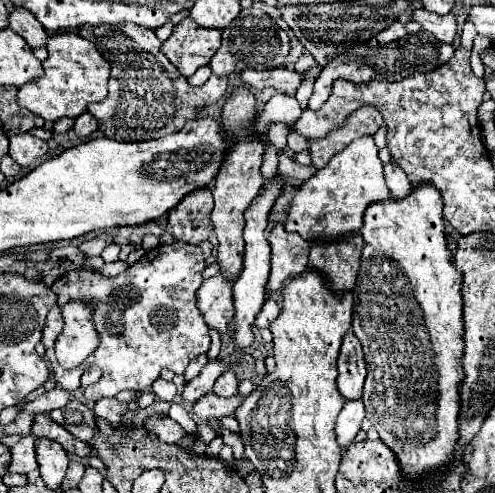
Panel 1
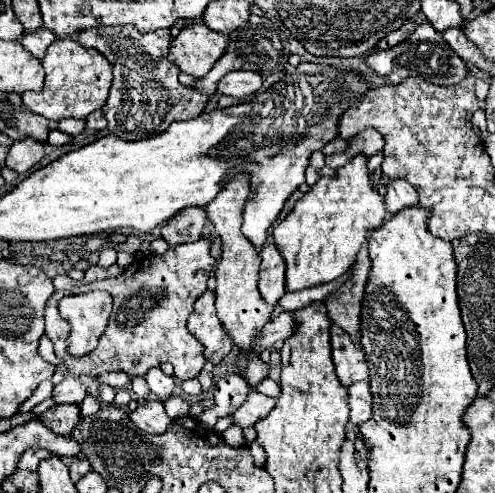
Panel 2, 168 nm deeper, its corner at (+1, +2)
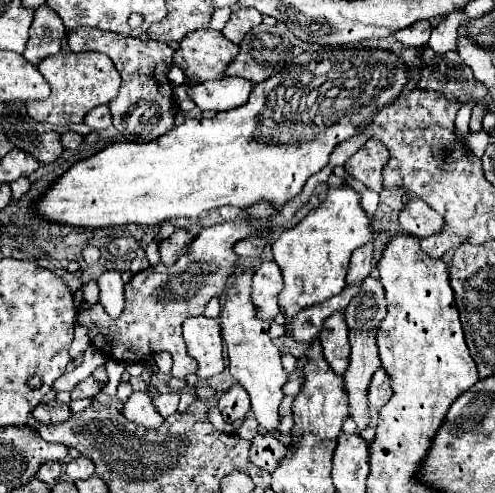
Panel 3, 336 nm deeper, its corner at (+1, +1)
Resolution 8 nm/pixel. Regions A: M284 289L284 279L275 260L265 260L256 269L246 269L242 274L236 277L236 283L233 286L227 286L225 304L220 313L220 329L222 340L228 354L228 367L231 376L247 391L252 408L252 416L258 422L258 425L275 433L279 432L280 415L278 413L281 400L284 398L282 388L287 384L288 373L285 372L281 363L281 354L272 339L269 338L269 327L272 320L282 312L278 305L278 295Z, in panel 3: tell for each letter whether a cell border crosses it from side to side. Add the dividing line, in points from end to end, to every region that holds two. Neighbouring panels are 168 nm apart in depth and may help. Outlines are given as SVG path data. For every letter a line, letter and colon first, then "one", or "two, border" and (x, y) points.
A: two, border (253, 270), (250, 291), (251, 305), (254, 313), (260, 319), (271, 321)

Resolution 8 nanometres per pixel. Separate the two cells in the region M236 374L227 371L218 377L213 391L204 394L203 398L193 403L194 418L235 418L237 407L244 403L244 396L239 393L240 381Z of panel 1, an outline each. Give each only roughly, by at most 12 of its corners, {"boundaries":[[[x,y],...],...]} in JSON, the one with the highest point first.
{"boundaries":[[[232,371],[221,374],[213,386],[215,394],[233,398],[240,381]],[[214,391],[193,403],[194,418],[235,418],[244,403],[238,393],[222,398]]]}

